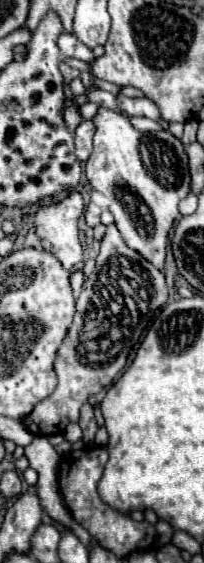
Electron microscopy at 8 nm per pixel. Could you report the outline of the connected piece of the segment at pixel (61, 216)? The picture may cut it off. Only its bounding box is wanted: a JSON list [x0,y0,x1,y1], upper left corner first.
[33,191,85,269]

